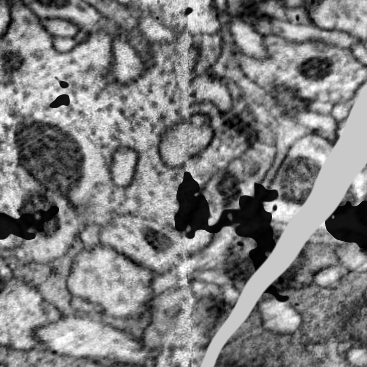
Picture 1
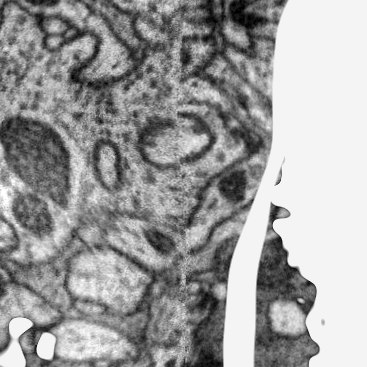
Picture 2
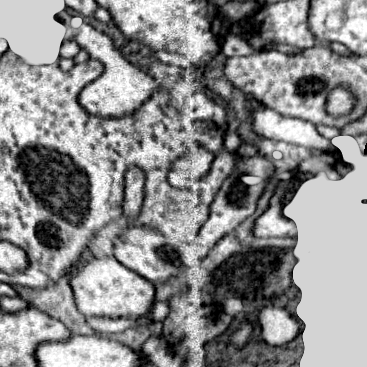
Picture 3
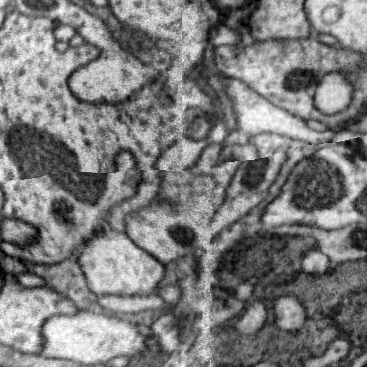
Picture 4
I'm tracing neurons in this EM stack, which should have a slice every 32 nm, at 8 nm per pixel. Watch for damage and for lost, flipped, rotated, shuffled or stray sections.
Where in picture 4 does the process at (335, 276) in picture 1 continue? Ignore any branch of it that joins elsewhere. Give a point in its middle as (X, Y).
(314, 261)

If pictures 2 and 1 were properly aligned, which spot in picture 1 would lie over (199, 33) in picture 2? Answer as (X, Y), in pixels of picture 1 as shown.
(204, 32)

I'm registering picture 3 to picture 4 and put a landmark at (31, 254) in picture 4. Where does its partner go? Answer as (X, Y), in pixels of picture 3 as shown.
(18, 277)

